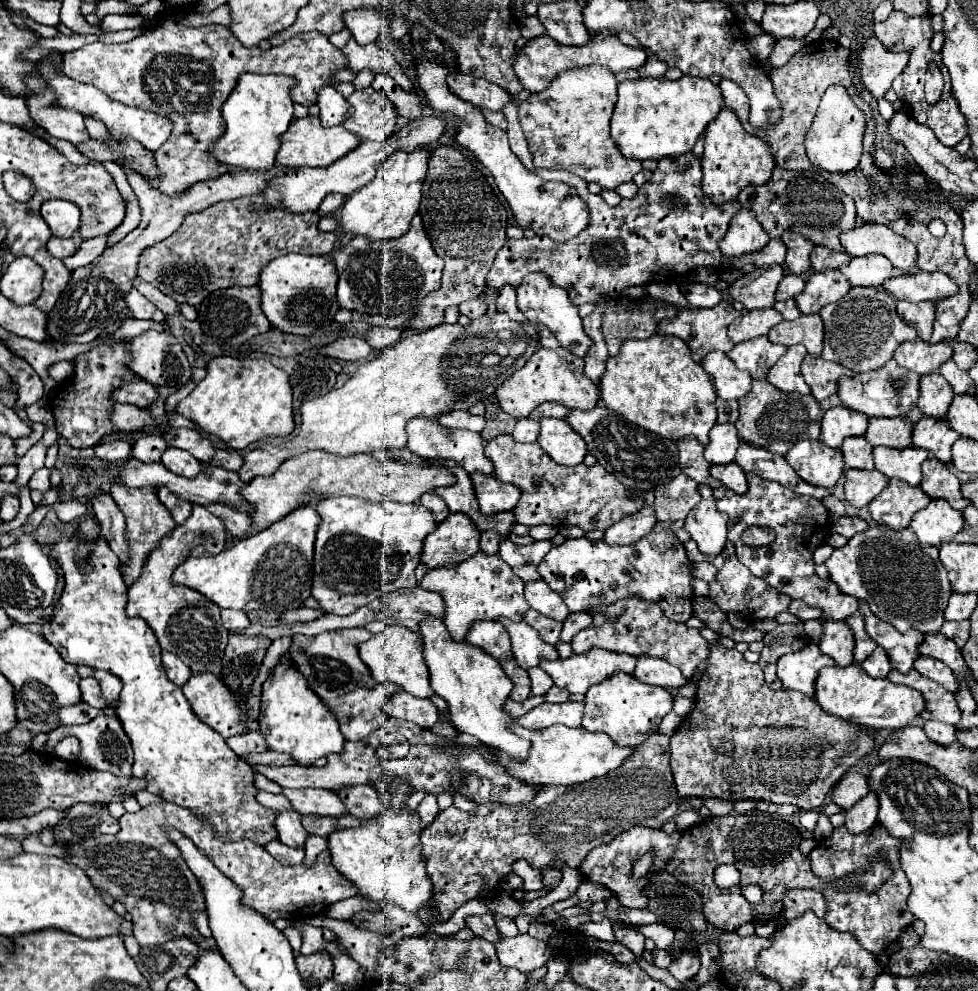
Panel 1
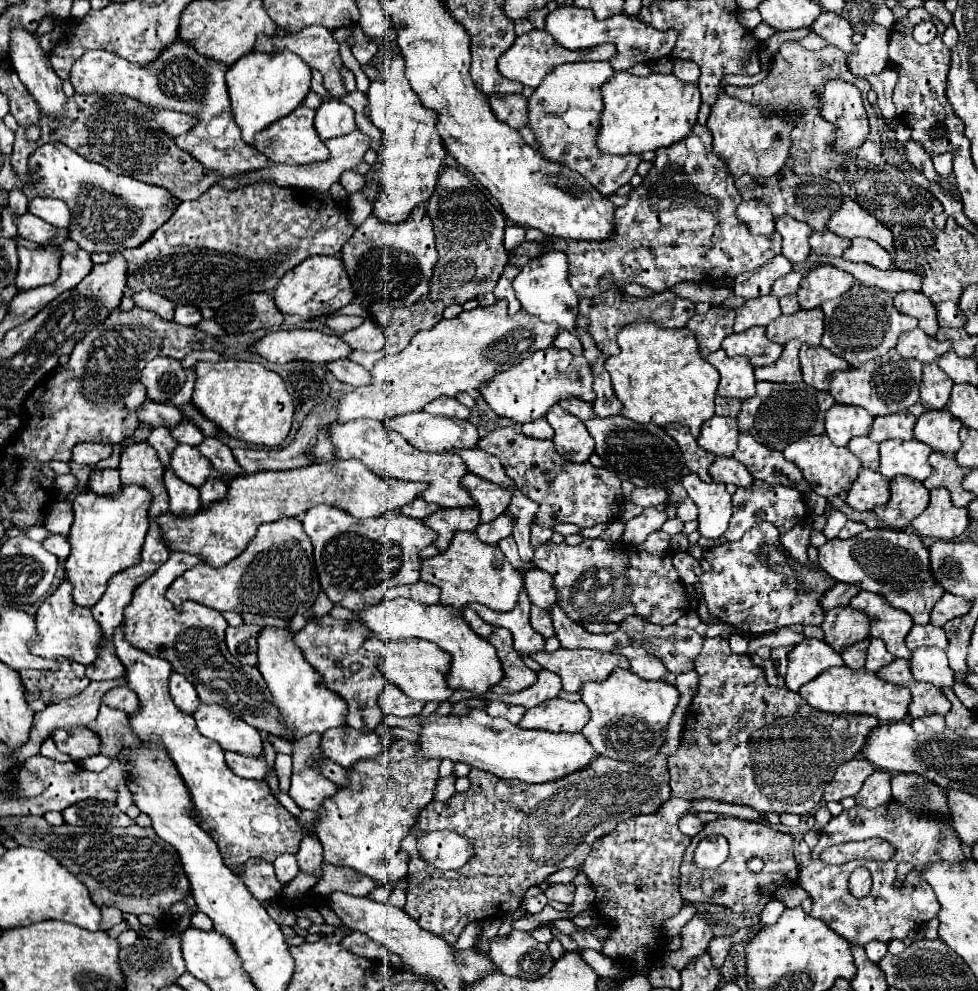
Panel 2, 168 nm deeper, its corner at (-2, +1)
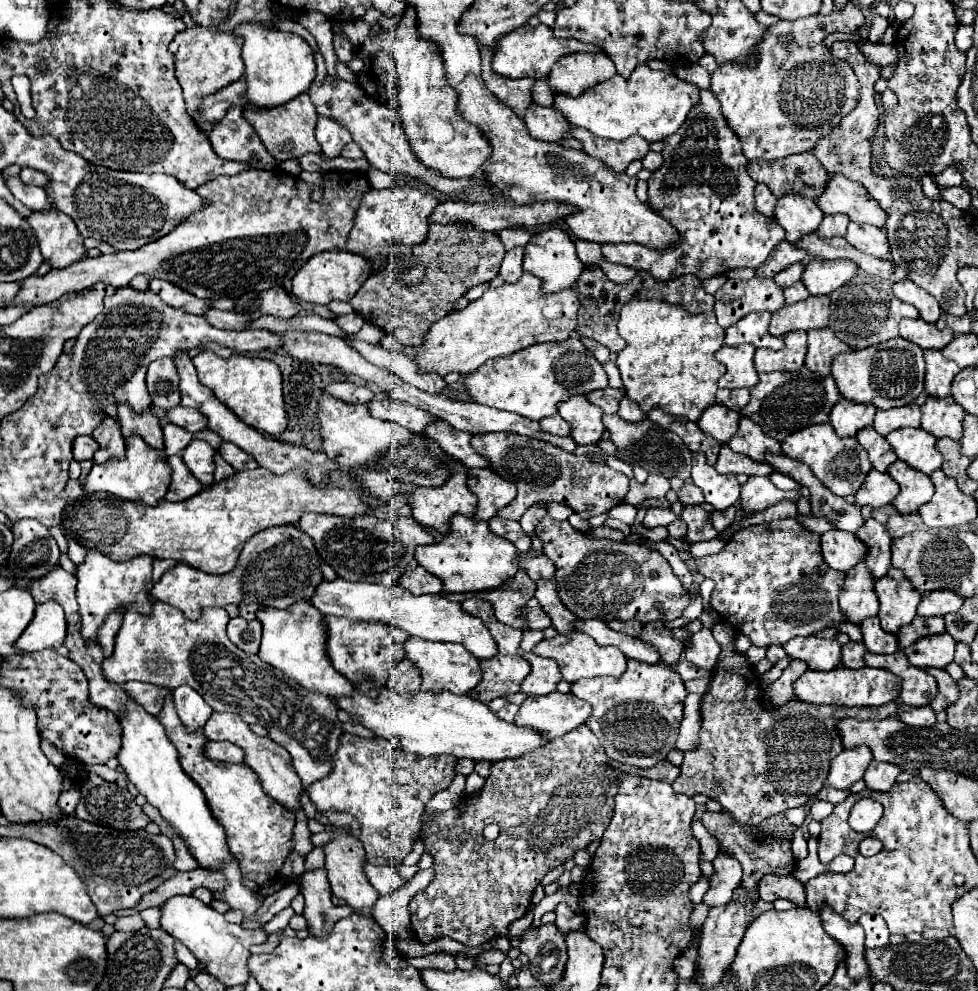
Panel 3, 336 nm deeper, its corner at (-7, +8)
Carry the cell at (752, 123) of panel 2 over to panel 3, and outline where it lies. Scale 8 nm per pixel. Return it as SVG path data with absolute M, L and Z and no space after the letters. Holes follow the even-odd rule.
M852 2L846 8L834 8L830 14L816 14L796 22L776 22L772 24L764 40L756 44L756 52L752 52L752 60L756 66L742 64L722 64L712 74L712 92L722 104L724 118L728 126L738 134L744 156L748 160L766 158L776 160L790 154L810 152L820 138L824 138L824 114L850 114L860 98L860 84L850 64L842 60L834 60L830 56L828 46L824 44L826 36L834 32L856 32L864 26L864 14Z

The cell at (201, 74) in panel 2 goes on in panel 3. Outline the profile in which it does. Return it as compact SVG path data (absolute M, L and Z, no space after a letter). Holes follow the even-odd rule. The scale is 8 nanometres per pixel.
M230 108L208 138L214 152L224 160L246 162L256 170L276 170L278 166L256 136L256 130L244 120L242 108Z

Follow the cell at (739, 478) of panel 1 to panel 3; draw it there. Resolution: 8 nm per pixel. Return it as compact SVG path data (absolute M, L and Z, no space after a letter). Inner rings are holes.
M724 444L720 448L718 462L714 464L714 468L720 474L746 474L746 476L770 476L770 472L772 472L772 468L768 464L762 464L744 454L732 452L728 448L728 444Z

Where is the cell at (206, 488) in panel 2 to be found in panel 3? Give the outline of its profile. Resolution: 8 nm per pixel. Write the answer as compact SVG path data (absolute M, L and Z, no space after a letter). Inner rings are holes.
M218 452L214 454L214 464L216 464L216 474L214 474L214 476L216 476L216 482L220 482L220 480L236 474L236 470L234 470L230 464L226 464L224 458L222 458Z

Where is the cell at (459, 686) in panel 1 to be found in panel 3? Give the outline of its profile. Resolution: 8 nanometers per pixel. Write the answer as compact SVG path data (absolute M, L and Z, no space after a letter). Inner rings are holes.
M344 578L324 580L320 588L316 588L310 600L324 616L344 616L350 620L372 620L372 622L388 622L410 636L426 638L434 642L460 642L468 652L472 652L478 660L492 658L496 654L496 642L492 634L482 624L480 618L462 610L458 602L450 602L444 596L414 596L400 584L384 586L384 584L368 584L368 582L348 582Z

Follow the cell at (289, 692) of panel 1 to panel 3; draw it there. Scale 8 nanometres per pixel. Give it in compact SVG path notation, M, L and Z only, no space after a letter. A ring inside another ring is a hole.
M300 600L300 604L292 604L292 608L276 610L276 608L264 608L256 612L256 618L262 622L262 644L258 656L272 664L274 668L282 670L284 676L294 678L304 688L322 692L330 698L334 696L350 696L354 692L352 682L346 680L336 668L332 668L332 662L328 660L326 652L326 624L324 616L306 600Z

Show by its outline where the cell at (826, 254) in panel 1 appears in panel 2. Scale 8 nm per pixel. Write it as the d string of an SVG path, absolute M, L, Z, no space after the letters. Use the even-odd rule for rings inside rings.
M829 229L823 233L813 233L809 237L809 245L815 255L819 257L841 257L843 251L851 245L847 239L833 235Z

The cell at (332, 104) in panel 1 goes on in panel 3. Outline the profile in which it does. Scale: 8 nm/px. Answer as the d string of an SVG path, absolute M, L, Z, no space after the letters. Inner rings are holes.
M320 116L318 124L316 124L316 140L322 146L322 158L338 158L340 148L344 148L344 144L352 142L352 136L338 122Z

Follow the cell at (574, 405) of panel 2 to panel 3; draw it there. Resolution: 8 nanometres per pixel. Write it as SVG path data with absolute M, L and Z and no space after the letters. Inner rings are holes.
M602 388L602 390L596 390L596 392L590 392L588 394L588 400L592 404L596 404L598 408L604 410L604 414L616 414L616 408L620 404L620 400L626 396L626 390L624 388Z

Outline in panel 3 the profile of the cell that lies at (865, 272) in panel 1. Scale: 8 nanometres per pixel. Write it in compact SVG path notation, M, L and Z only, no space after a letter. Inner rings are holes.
M850 222L848 224L848 232L846 232L846 240L866 252L866 254L872 254L872 256L878 256L878 258L884 258L890 250L888 246L888 240L886 240L886 232L872 226L872 224L856 224L856 222Z

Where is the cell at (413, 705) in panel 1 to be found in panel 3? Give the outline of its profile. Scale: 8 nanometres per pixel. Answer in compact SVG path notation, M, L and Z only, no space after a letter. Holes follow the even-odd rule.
M404 658L402 662L396 664L396 668L392 668L390 672L390 688L394 688L400 696L412 696L420 690L420 676L416 672L416 666Z

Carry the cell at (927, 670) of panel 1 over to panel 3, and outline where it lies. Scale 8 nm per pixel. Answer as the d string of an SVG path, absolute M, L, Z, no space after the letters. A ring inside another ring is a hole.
M944 632L940 636L924 636L924 640L916 640L916 644L908 646L904 652L912 666L918 668L944 668L954 658L956 640Z

